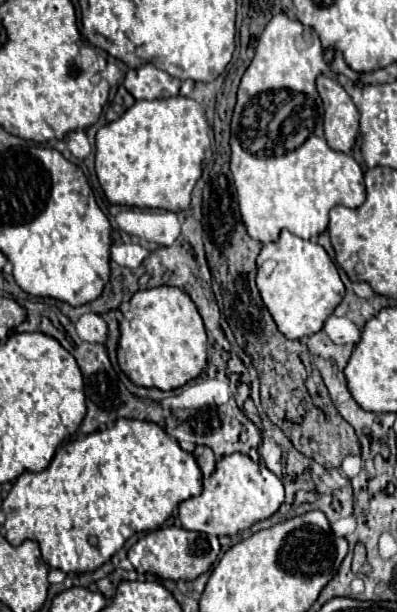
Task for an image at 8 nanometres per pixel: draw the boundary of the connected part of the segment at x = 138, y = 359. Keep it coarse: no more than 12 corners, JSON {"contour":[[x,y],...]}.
{"contour":[[178,287],[136,291],[118,365],[172,391],[206,367],[206,329]]}

